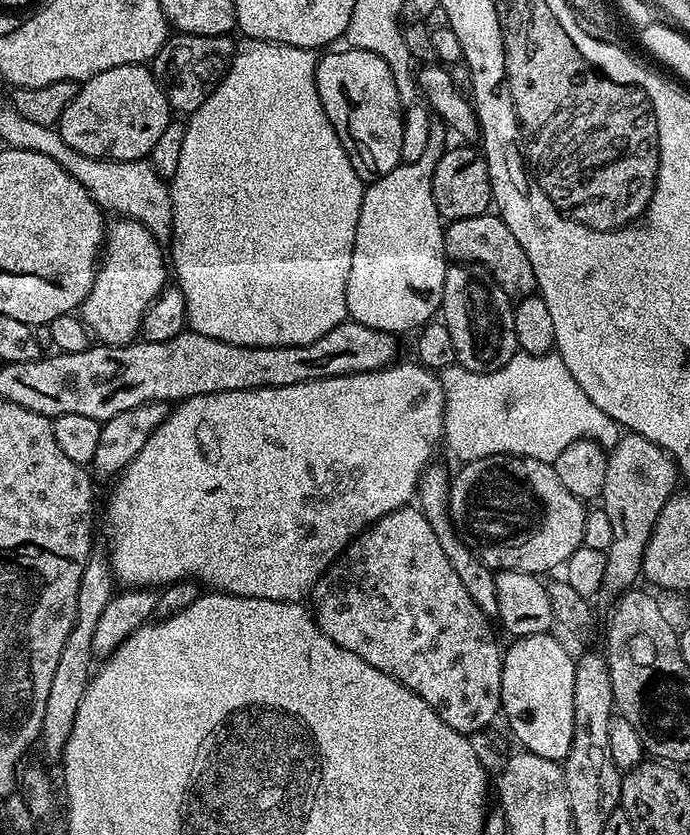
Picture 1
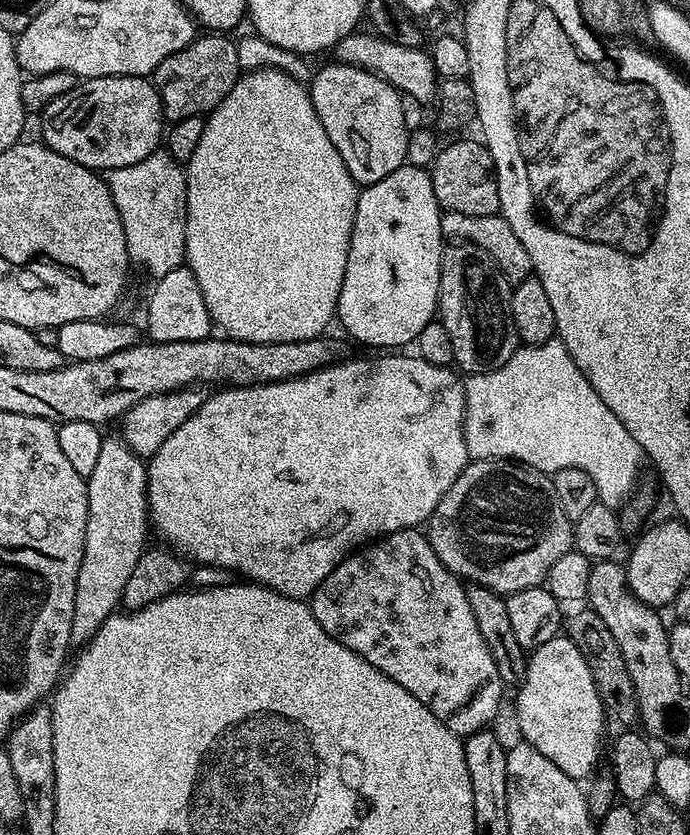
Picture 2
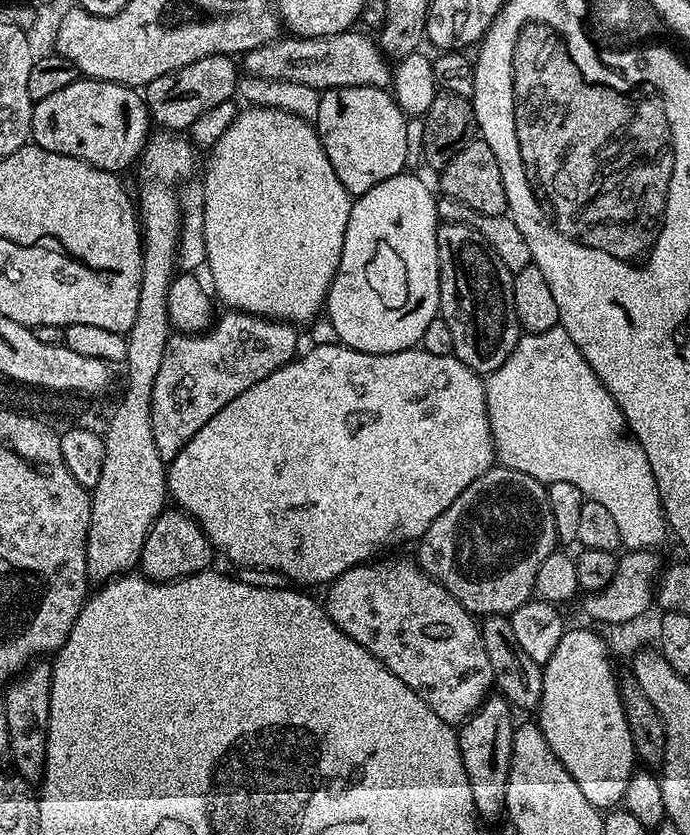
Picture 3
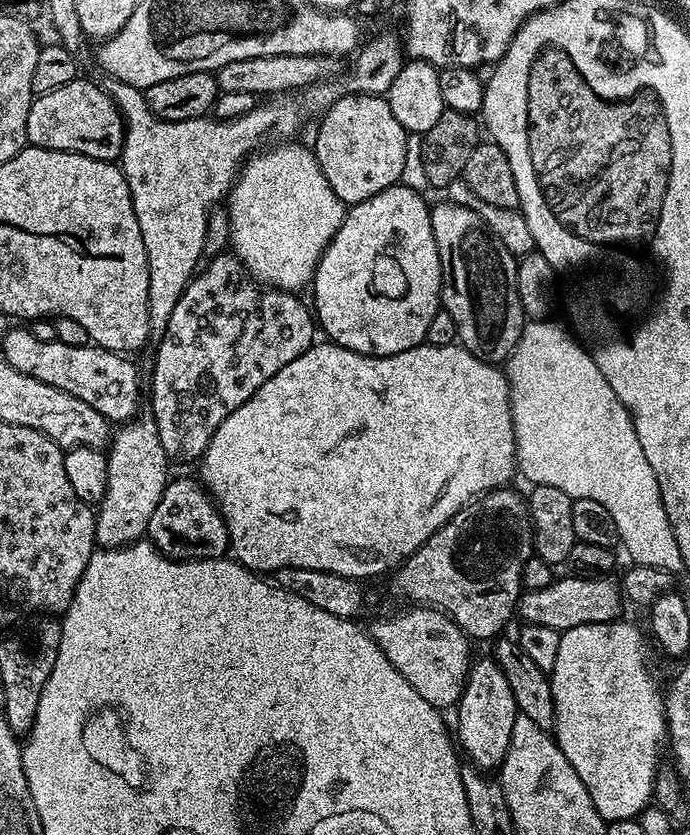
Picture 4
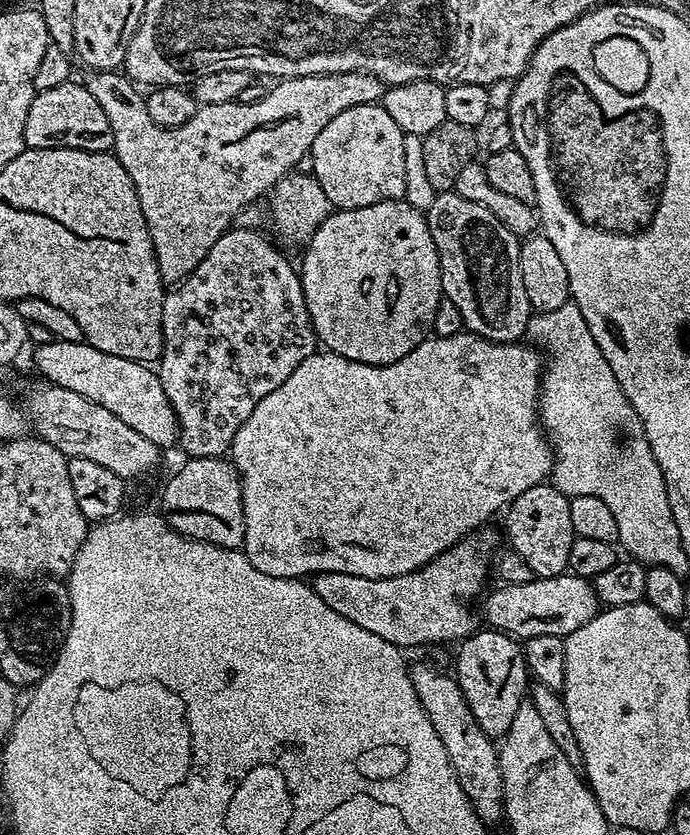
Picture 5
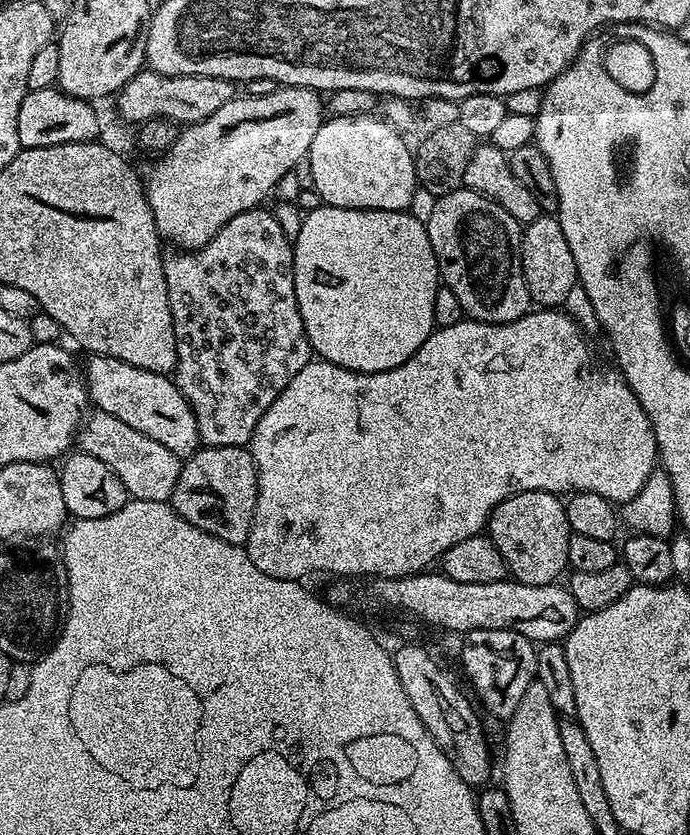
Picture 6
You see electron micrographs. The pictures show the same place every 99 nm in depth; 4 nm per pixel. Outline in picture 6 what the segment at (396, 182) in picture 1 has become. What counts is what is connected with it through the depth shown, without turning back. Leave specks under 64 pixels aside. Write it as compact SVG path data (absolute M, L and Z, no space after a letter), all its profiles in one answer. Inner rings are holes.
M321 206L313 208L300 224L292 246L292 273L294 274L294 294L298 302L298 310L302 314L304 329L308 335L308 345L321 360L342 366L355 372L389 372L405 362L418 351L422 342L434 330L434 294L441 287L440 271L436 265L436 255L430 246L426 224L414 218L409 211L387 212L386 210L370 210L369 208L329 208Z

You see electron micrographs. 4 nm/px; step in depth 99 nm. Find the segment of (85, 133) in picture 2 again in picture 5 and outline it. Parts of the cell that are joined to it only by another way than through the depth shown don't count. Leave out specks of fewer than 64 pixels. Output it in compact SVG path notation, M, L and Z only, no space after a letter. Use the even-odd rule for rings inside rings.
M69 82L62 86L54 86L54 90L42 90L30 102L30 114L26 114L24 127L25 148L73 148L87 152L106 152L112 147L112 131L106 118L106 110L98 106L94 94L83 83Z

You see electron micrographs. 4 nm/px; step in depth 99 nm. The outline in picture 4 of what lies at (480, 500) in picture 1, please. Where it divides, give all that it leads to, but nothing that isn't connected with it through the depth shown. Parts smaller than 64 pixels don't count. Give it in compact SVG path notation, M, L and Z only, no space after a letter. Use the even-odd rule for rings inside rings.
M512 486L493 488L491 492L475 497L471 504L459 508L409 560L395 569L391 577L392 592L396 596L405 596L413 605L439 608L473 641L492 642L503 633L500 631L511 622L512 616L514 620L517 615L524 583L522 570L533 554L527 499L519 496Z

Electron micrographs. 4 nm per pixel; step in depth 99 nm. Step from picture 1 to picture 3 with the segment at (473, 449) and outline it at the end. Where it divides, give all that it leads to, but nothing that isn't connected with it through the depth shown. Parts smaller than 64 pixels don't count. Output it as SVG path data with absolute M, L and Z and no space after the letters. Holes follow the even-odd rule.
M557 326L550 330L521 335L514 350L506 358L506 362L502 362L502 366L498 366L498 370L487 373L484 380L484 393L492 431L492 445L496 447L496 460L503 467L513 468L522 474L530 474L530 478L541 480L546 486L554 482L570 482L574 486L578 486L578 490L582 490L585 498L594 502L602 502L602 506L606 506L606 510L610 510L615 524L618 525L618 534L622 534L622 545L629 552L656 550L659 549L658 546L664 539L669 539L670 529L664 518L664 508L660 504L658 486L654 482L654 470L650 470L650 462L646 462L646 454L642 450L642 446L629 433L628 423L624 421L624 416L614 402L614 398L610 398L606 386L602 386L602 382L594 374L594 370L590 370L590 362L586 362L586 358L582 358L582 350L578 350L578 346L574 346L574 338L570 338L570 334L566 334L564 328Z

